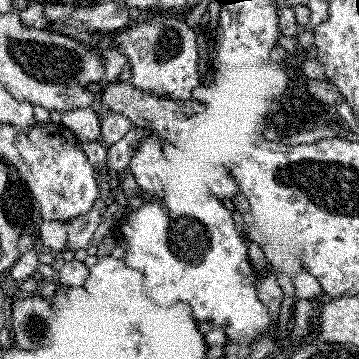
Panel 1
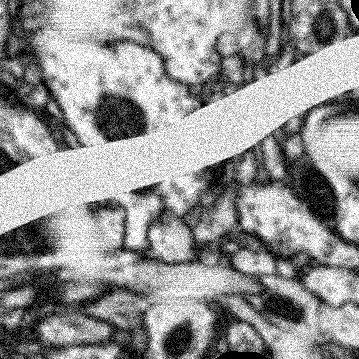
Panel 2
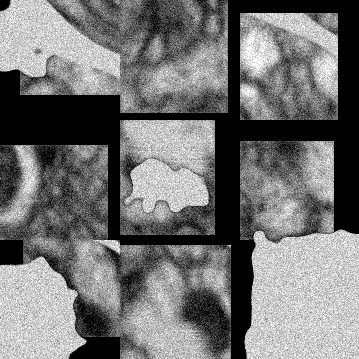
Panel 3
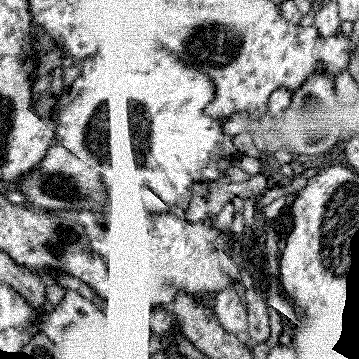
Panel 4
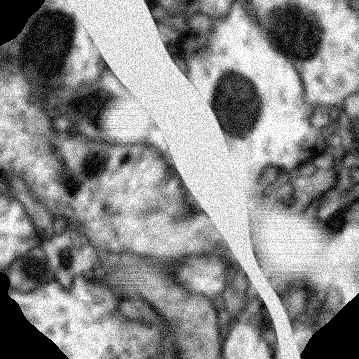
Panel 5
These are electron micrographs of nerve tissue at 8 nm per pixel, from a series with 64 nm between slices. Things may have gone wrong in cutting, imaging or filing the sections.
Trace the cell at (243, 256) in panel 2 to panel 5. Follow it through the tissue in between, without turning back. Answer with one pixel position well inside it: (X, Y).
(202, 274)

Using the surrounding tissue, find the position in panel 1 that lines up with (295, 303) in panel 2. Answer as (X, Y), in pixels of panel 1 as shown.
(30, 69)

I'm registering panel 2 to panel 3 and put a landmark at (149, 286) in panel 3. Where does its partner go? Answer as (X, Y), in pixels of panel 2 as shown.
(198, 187)

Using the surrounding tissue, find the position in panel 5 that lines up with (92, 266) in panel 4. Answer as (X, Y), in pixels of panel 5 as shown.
(92, 204)

